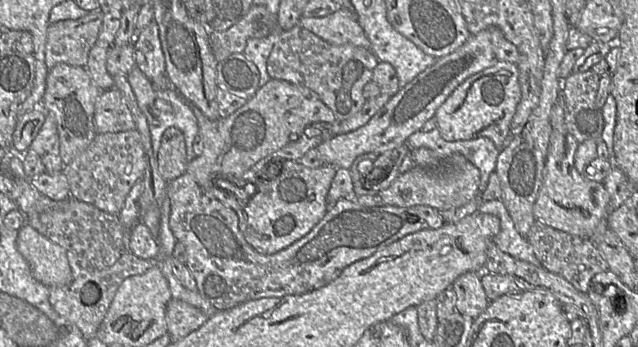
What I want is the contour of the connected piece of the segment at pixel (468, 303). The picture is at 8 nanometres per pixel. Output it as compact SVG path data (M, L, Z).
M479 272L463 273L453 282L452 288L456 295L455 310L473 319L477 318L490 303Z

